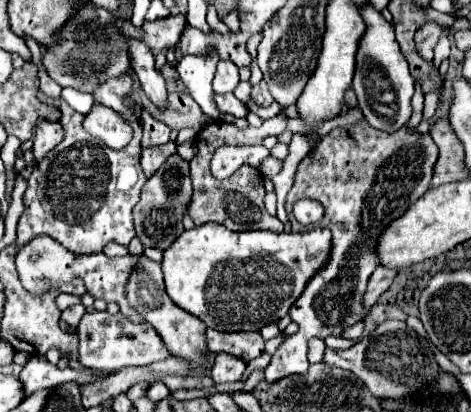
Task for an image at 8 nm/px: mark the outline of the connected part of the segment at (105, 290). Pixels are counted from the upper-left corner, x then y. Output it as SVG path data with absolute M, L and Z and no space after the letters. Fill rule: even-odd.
M40 236L40 238L34 238L32 242L28 242L28 246L22 246L16 254L16 268L18 268L18 274L20 274L20 282L22 286L30 292L30 294L46 294L48 290L52 290L52 280L54 282L72 282L76 278L84 280L84 286L86 286L86 292L92 294L94 298L102 298L106 302L118 302L120 306L120 312L124 316L128 316L132 322L142 322L144 318L126 302L126 296L124 296L124 284L128 280L128 272L130 268L136 264L136 256L124 256L124 258L108 258L106 254L102 252L96 252L96 254L72 254L68 250L64 250L64 246L60 246L54 238L48 238L48 236Z

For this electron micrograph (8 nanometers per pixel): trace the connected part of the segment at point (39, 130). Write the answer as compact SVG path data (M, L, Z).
M44 120L42 124L36 126L36 130L34 130L34 146L32 146L34 164L22 168L20 176L24 176L24 180L28 180L28 176L32 174L30 170L36 168L36 164L38 164L58 142L62 142L62 136L64 136L64 134L62 134L60 122L48 122L48 120Z

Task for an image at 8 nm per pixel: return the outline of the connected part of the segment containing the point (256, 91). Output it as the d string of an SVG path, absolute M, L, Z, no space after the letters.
M262 80L258 82L254 88L252 88L252 100L258 104L258 106L270 106L274 102L270 90L268 90L268 84Z

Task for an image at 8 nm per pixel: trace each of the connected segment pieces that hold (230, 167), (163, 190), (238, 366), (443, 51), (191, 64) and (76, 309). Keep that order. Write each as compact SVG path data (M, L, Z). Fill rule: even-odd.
M220 146L212 158L212 176L218 180L230 178L242 164L250 164L260 170L270 151L264 146Z
M172 154L160 170L142 188L142 198L134 208L134 226L136 236L142 240L144 246L154 246L160 250L166 250L182 232L182 208L192 196L192 182L190 182L190 168L184 158L178 154Z
M220 354L216 356L216 364L212 368L212 378L214 382L238 382L242 378L246 370L244 360L240 358L232 358L228 354Z
M447 27L443 30L440 39L434 49L433 64L438 69L441 62L450 55L450 29Z
M194 54L194 56L186 56L178 62L176 70L180 74L180 80L184 82L184 86L188 88L190 96L200 104L202 112L212 116L214 120L224 120L230 124L238 126L238 128L246 128L248 122L244 118L235 118L234 116L224 116L216 110L216 104L212 100L212 78L216 72L216 64L220 62L220 58L210 56L210 54Z
M76 304L76 306L68 308L68 310L64 310L60 318L62 318L66 324L70 324L72 328L76 328L78 322L80 322L80 318L82 318L84 314L86 314L86 306L84 306L84 304Z

